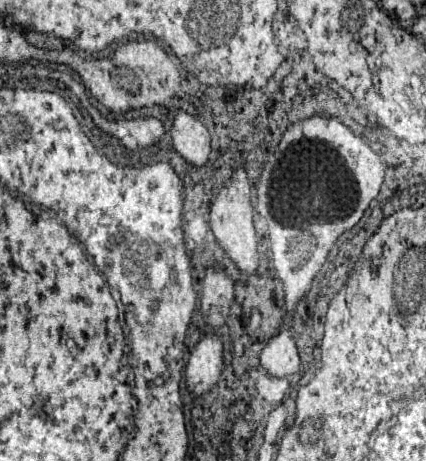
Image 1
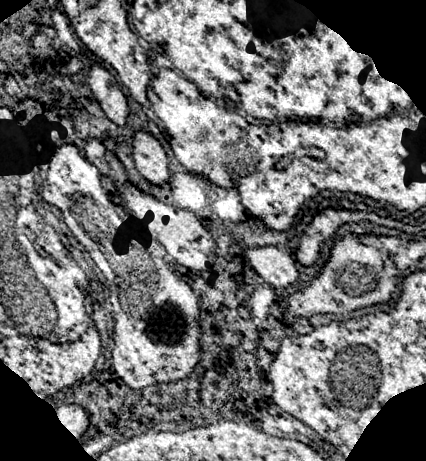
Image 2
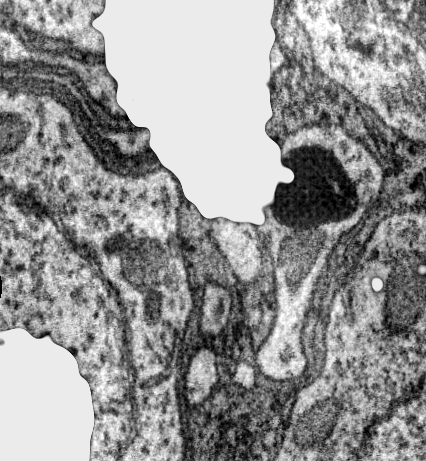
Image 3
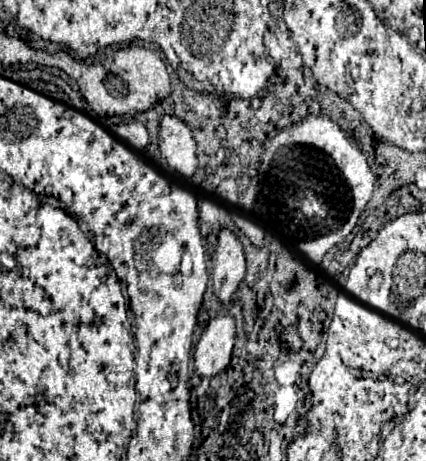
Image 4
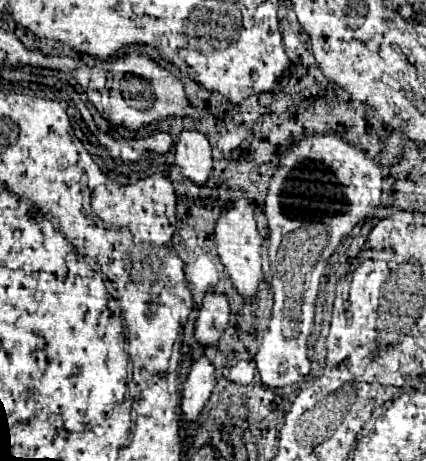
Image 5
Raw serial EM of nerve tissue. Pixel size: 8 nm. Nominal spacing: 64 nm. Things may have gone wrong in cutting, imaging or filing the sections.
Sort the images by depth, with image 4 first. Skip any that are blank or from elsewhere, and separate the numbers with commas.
4, 1, 3, 5, 2

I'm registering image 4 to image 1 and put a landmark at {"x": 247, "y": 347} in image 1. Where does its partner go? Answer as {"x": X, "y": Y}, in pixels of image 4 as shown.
{"x": 257, "y": 332}

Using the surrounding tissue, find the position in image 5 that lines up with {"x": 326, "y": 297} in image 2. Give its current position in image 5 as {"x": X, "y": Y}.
{"x": 178, "y": 104}

